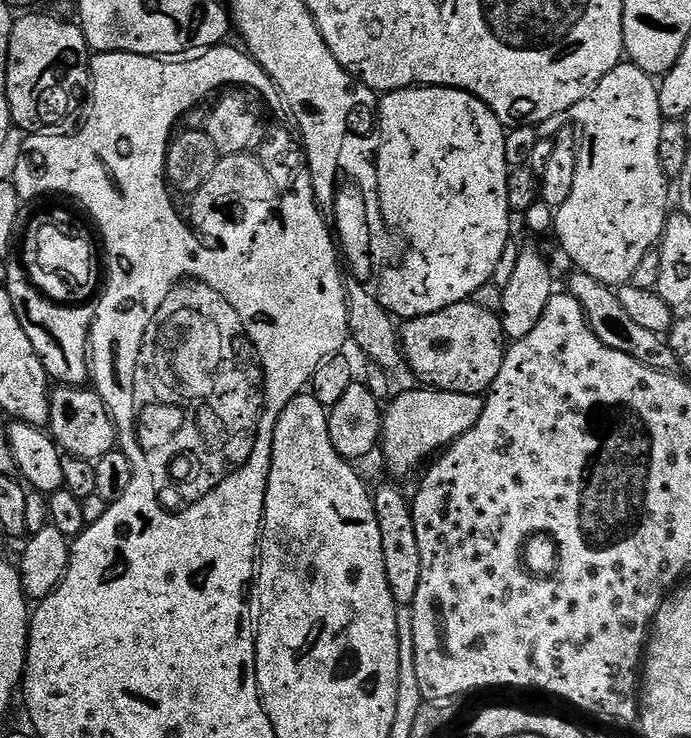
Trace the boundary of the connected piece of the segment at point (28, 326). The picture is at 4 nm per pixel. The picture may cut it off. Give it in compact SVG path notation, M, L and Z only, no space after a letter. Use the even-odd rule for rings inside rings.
M18 264L8 265L6 287L10 294L10 302L14 302L14 310L26 330L34 350L38 350L38 358L42 358L42 366L49 377L60 386L84 386L90 380L90 337L92 335L92 319L96 317L96 304L89 302L94 294L101 291L101 284L91 284L93 294L84 294L80 304L58 302L54 296L36 296L30 288L26 288L24 274Z

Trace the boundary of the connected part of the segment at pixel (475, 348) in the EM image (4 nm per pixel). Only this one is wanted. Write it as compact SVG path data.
M471 300L461 304L446 306L446 310L438 310L434 314L415 316L399 325L400 351L403 363L421 380L421 385L438 392L453 392L454 394L470 394L484 396L491 388L494 378L498 378L498 370L502 370L506 337L504 327L500 325L500 317L490 310L482 310L482 306L474 306Z

